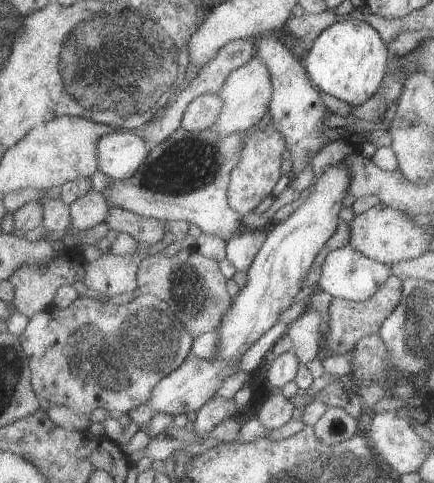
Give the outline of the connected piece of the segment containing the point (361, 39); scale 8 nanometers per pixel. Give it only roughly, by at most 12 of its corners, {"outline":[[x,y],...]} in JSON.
{"outline":[[347,16],[314,38],[316,90],[352,107],[382,88],[389,56]]}

